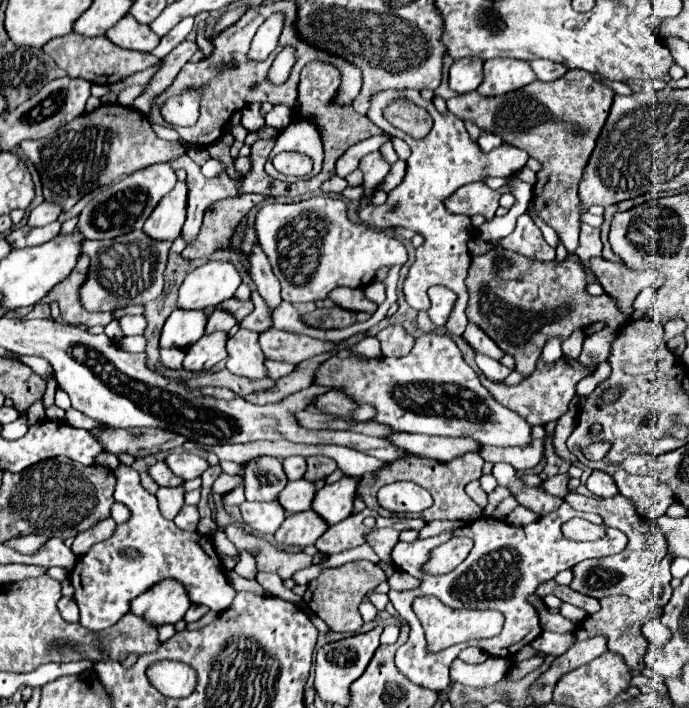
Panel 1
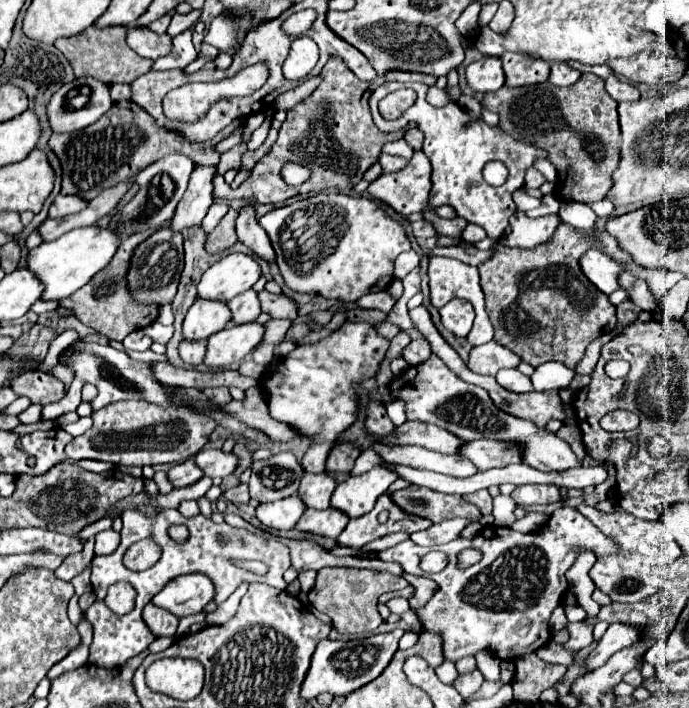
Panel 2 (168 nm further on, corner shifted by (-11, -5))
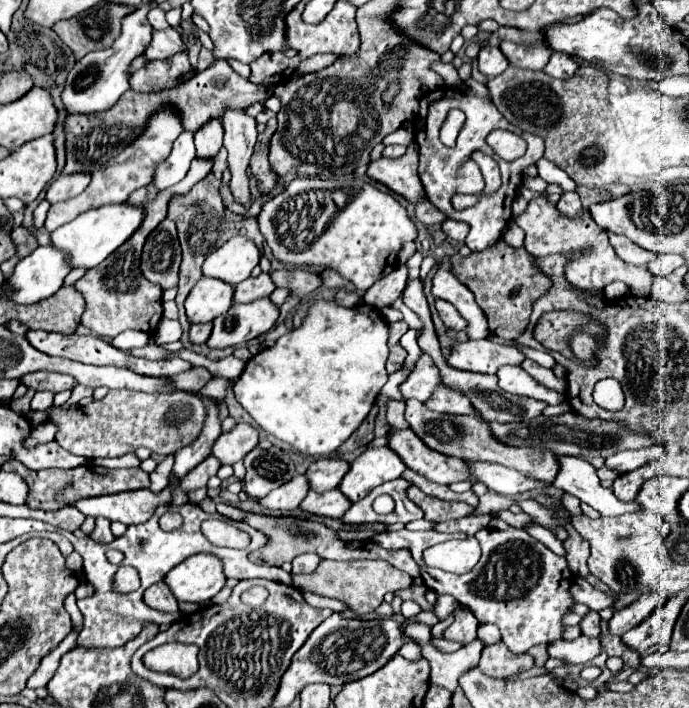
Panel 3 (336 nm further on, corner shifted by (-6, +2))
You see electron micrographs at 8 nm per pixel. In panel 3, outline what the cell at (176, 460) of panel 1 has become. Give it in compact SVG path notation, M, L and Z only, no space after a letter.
M236 424L234 430L220 434L212 444L212 456L222 464L236 464L258 444L258 432L248 424Z

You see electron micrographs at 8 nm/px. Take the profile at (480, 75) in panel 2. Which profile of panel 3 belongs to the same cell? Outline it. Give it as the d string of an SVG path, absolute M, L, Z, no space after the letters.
M484 46L478 54L478 70L488 76L494 78L498 74L502 74L508 68L508 60L506 56L500 52L500 48L496 46Z

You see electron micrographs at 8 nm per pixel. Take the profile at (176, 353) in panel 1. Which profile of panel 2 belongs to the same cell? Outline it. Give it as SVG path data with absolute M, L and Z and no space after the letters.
M183 341L179 345L179 355L185 363L199 367L199 365L203 365L205 349L207 349L207 341Z

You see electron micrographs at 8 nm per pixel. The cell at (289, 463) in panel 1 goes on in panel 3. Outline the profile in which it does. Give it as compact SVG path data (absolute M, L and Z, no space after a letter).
M320 300L310 308L300 328L284 334L272 348L264 348L248 360L244 372L234 384L234 396L260 428L290 444L294 450L314 458L332 456L368 416L374 398L388 378L384 368L388 358L386 342L388 326L378 308L368 304L342 308L336 302Z

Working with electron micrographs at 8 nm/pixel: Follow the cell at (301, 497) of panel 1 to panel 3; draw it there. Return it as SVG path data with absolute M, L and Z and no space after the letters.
M320 458L306 470L308 484L314 492L328 492L338 486L348 470L348 462L342 458Z

